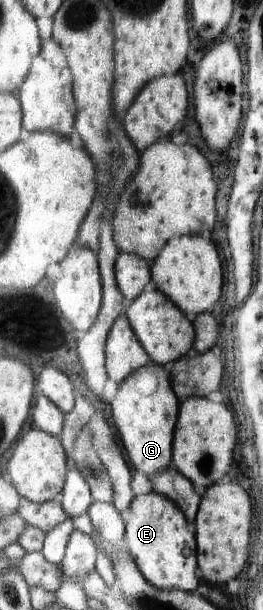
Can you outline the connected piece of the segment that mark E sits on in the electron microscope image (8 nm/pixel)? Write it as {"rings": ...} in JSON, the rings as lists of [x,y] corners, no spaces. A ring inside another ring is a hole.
{"rings":[[[156,492],[135,496],[125,517],[128,552],[148,584],[158,590],[195,593],[200,585],[195,534],[189,530],[182,510],[170,498]]]}

